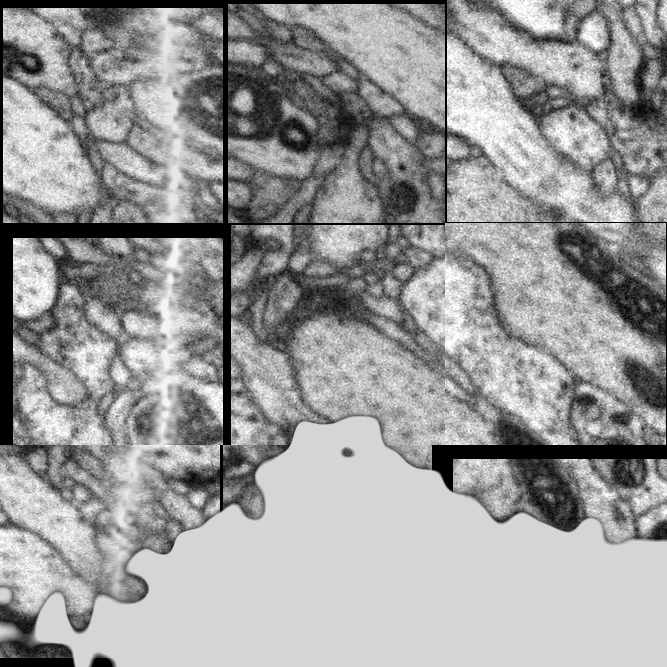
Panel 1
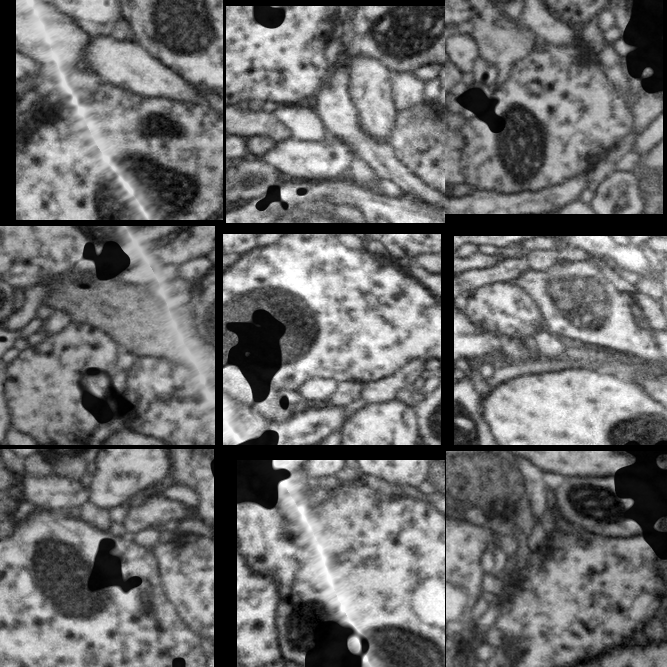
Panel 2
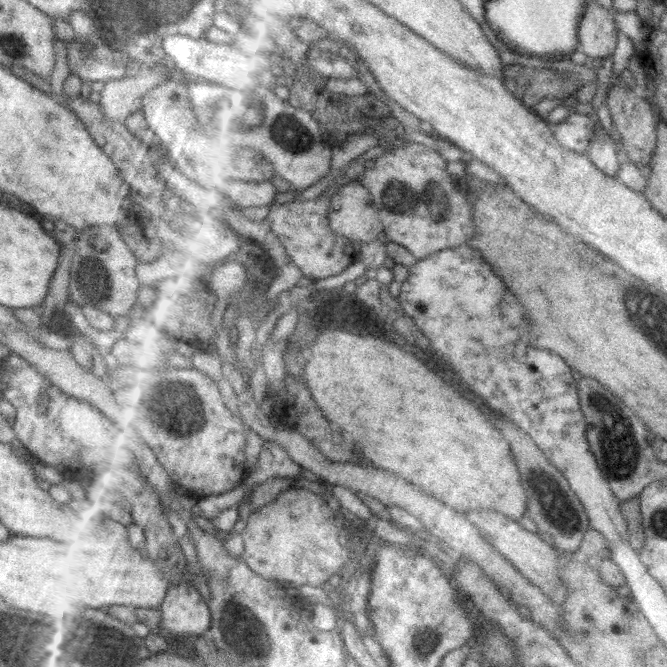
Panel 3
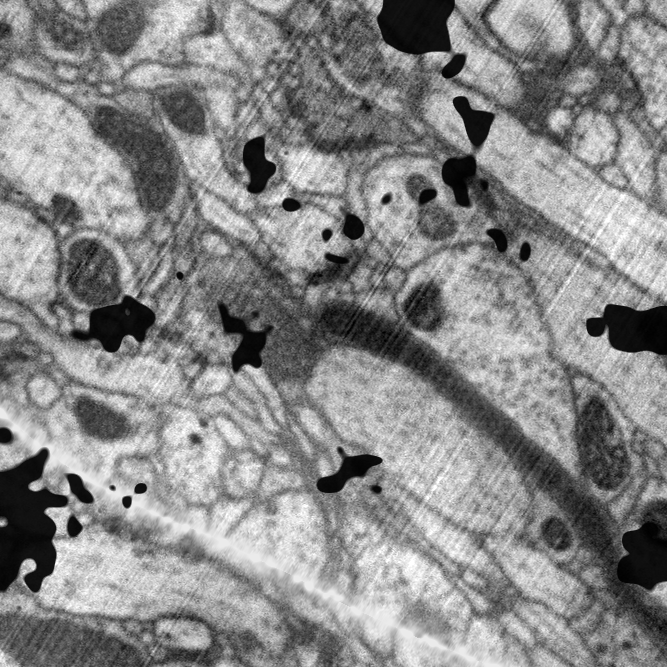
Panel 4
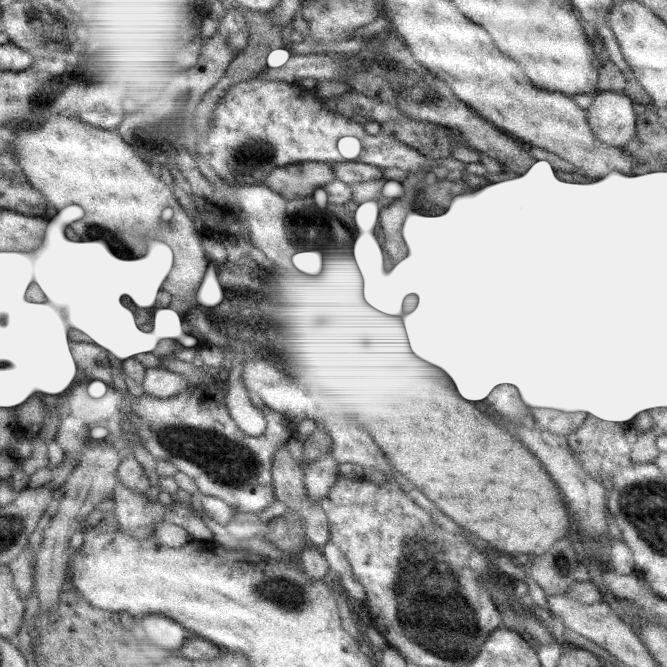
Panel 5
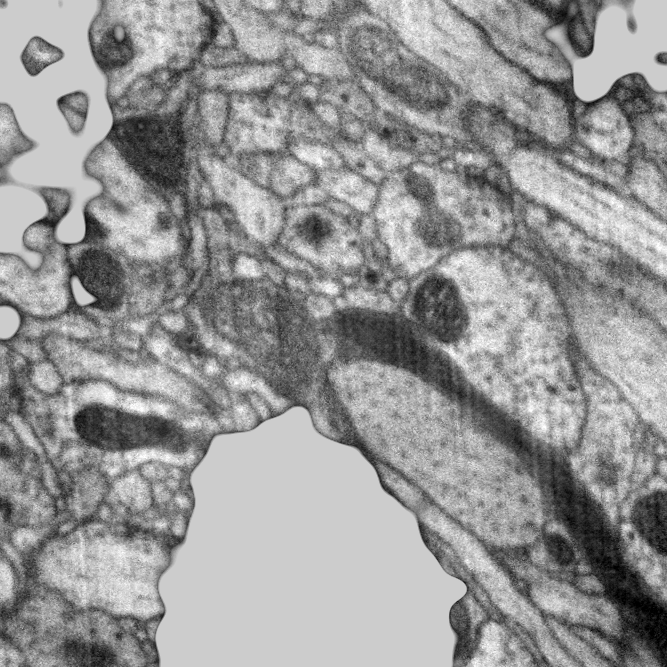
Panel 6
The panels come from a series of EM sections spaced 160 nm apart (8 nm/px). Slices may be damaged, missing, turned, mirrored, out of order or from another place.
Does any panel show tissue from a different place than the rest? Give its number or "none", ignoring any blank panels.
2

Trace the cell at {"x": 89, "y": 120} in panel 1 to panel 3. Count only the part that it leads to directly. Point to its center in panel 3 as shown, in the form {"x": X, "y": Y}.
{"x": 120, "y": 98}

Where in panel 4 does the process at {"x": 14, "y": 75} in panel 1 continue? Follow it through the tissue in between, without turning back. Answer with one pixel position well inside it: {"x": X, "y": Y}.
{"x": 8, "y": 23}

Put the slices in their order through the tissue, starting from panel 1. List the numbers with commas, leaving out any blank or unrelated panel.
1, 3, 4, 6, 5

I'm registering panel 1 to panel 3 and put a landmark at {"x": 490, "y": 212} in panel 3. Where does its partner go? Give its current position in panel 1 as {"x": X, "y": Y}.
{"x": 490, "y": 209}

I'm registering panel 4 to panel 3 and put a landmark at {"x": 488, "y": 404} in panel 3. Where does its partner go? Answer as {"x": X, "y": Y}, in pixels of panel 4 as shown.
{"x": 481, "y": 408}

